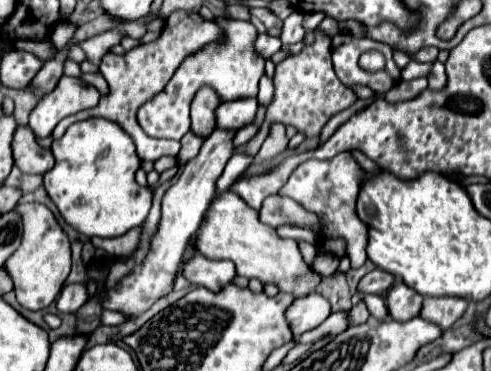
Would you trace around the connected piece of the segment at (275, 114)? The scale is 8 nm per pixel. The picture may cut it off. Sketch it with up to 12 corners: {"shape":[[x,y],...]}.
{"shape":[[326,32],[276,64],[276,94],[258,134],[256,156],[274,122],[318,138],[360,100],[338,80]]}

